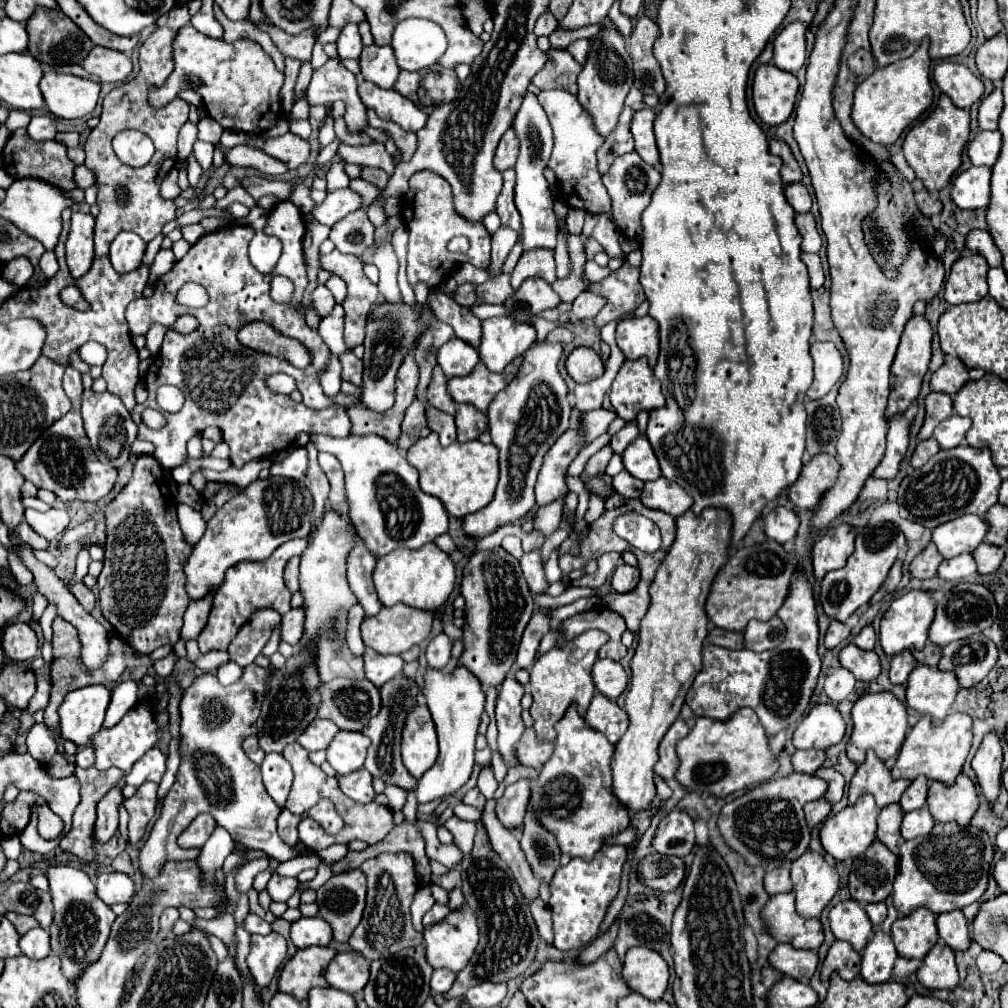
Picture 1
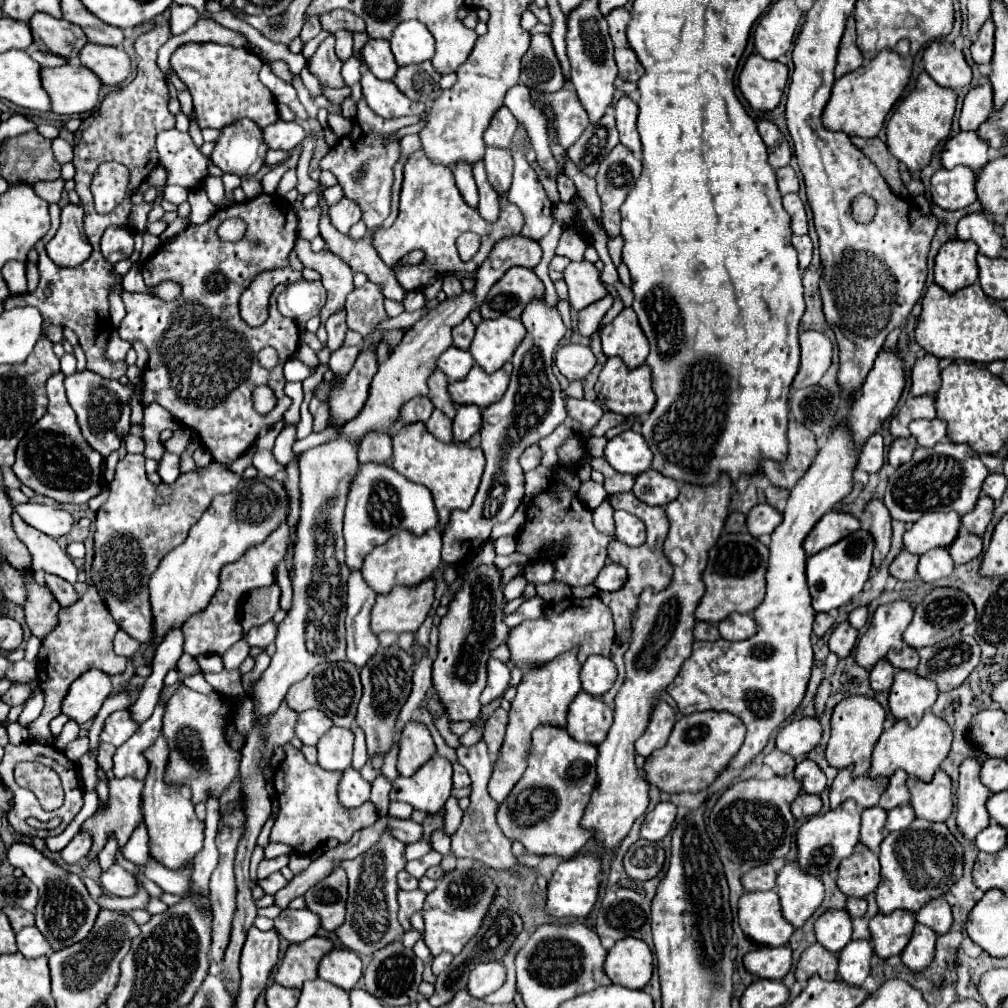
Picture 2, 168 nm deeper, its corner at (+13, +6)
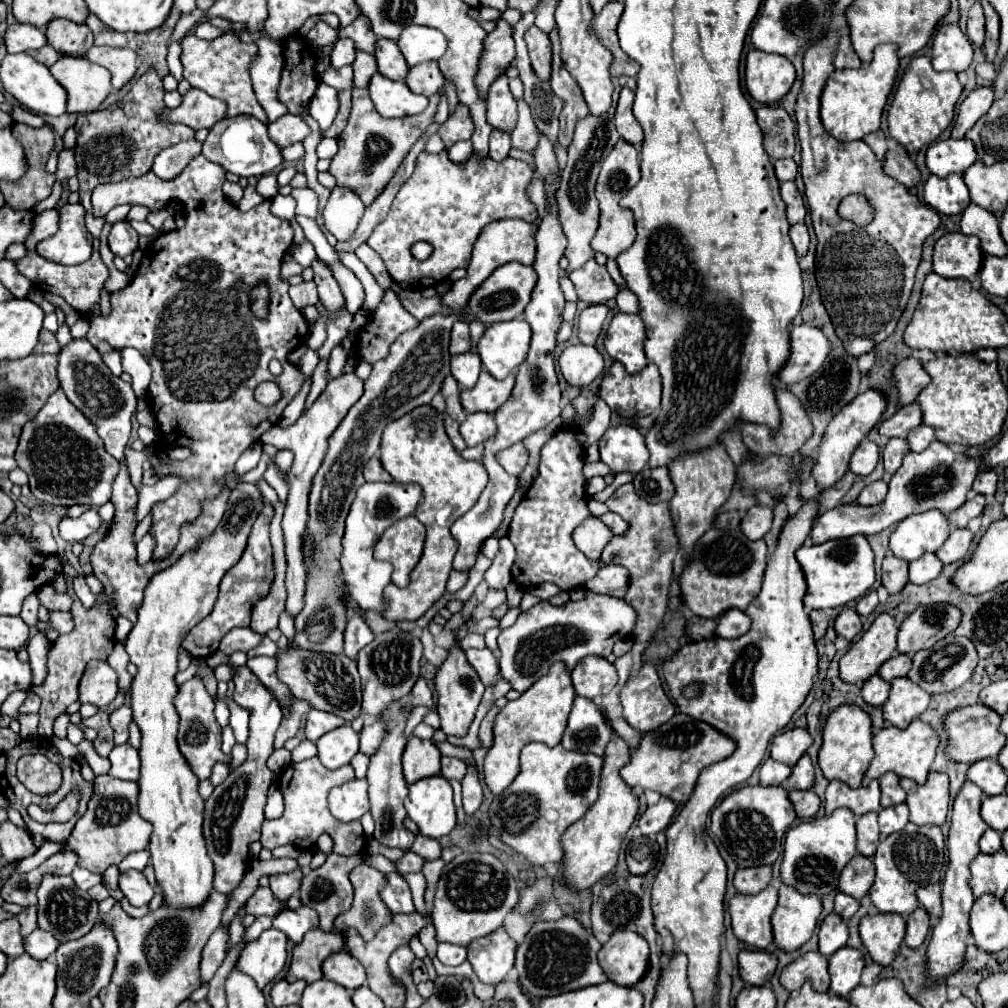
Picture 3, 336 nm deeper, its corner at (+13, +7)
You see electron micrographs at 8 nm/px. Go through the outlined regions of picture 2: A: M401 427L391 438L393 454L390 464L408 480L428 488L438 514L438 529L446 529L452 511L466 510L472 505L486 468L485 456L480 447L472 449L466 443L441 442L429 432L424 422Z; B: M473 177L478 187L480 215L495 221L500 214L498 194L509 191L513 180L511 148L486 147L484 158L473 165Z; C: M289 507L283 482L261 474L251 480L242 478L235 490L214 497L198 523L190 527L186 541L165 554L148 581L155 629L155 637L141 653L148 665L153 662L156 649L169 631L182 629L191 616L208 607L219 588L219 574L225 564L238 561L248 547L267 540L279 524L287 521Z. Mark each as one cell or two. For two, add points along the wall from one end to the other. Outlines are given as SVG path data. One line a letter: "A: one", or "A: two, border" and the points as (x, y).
A: one
B: two, border (483, 159), (482, 163), (485, 167), (488, 182), (497, 194)
C: one

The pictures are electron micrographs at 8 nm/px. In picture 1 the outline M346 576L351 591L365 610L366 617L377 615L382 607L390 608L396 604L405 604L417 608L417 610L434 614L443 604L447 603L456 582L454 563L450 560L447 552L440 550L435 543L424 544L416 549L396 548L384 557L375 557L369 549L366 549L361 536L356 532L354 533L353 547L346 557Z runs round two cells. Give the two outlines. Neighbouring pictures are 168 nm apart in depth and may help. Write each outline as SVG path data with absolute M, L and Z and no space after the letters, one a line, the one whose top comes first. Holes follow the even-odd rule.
M354 533L354 544L346 557L346 576L351 591L363 606L365 616L374 616L382 609L381 601L375 591L372 572L378 557L366 549L359 533Z
M435 543L416 549L396 548L384 557L378 557L372 579L382 607L405 604L434 614L447 603L454 590L455 565L447 552L440 550Z

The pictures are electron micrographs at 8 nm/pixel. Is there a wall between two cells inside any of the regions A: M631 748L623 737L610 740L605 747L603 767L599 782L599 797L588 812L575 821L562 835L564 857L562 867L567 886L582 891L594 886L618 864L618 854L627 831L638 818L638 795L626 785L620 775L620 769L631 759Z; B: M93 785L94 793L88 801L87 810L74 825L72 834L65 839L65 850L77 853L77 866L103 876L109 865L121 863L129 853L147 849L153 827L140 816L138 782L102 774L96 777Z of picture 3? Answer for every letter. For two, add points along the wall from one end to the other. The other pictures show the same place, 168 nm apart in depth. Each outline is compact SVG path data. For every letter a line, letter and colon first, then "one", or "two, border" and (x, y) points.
A: one
B: one

